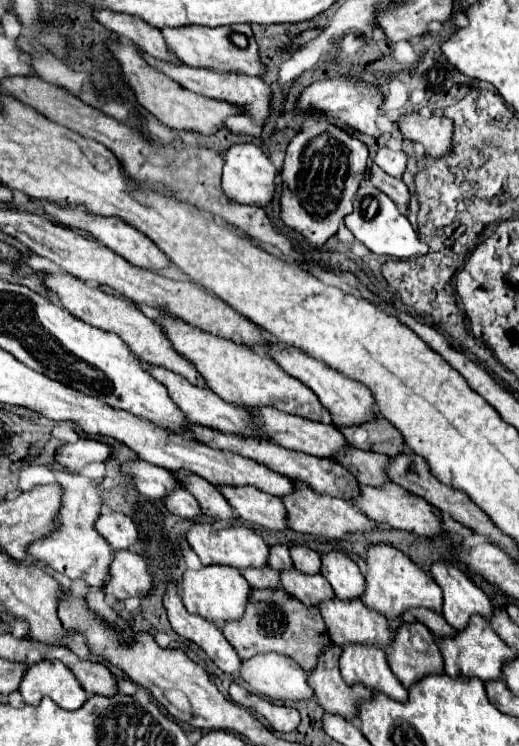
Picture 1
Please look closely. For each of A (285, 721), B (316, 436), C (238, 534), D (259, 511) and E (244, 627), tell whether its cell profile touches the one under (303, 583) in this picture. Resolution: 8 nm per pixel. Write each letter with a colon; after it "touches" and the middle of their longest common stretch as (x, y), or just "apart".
A: apart
B: apart
C: apart
D: apart
E: touches (298, 599)

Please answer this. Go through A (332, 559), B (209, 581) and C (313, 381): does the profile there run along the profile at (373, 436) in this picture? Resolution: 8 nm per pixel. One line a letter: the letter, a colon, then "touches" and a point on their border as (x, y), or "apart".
A: apart
B: apart
C: touches (359, 424)

